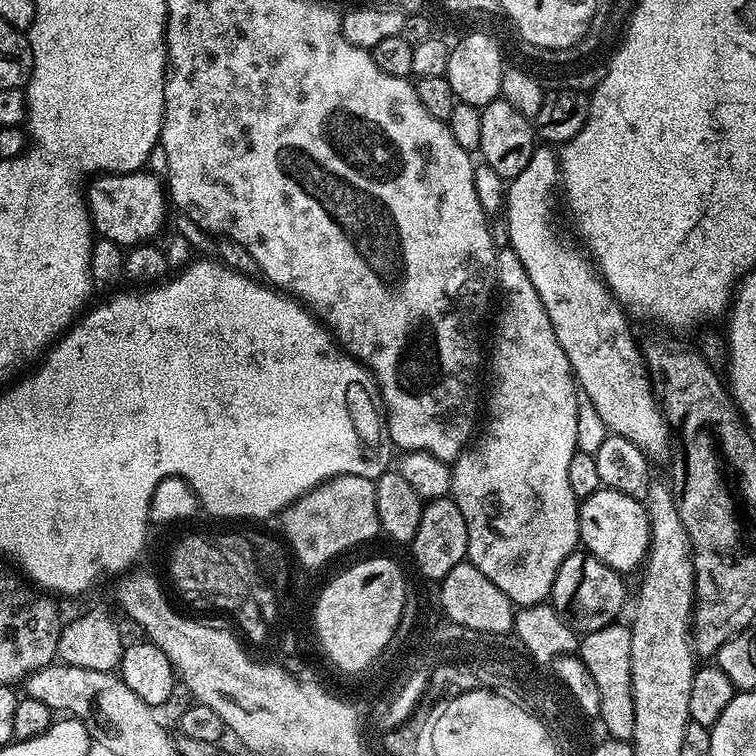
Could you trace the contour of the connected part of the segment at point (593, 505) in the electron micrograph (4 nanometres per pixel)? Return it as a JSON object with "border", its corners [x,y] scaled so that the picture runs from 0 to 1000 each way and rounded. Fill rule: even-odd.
{"border":[[[795,643],[786,653],[771,657],[767,668],[767,720],[775,726],[778,734],[791,738],[813,757],[832,759],[853,745],[857,734],[857,673],[848,663],[833,659],[811,646]]]}

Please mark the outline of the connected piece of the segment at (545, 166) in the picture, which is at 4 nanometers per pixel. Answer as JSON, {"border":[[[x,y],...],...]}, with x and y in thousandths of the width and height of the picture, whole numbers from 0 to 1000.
{"border":[[[710,194],[709,202],[701,209],[701,214],[696,214],[696,225],[690,225],[690,230],[685,230],[685,235],[680,235],[671,245],[672,249],[672,317],[671,327],[680,331],[680,336],[685,336],[685,347],[690,347],[690,352],[696,357],[696,362],[701,362],[701,373],[706,373],[706,384],[712,384],[712,394],[717,394],[717,405],[722,405],[722,415],[728,415],[728,431],[733,431],[733,437],[738,442],[738,452],[743,452],[743,463],[749,463],[749,474],[757,485],[757,496],[761,497],[766,517],[770,520],[771,528],[783,533],[783,544],[791,548],[791,553],[799,560],[800,567],[811,577],[821,577],[833,585],[839,585],[839,590],[844,590],[844,595],[849,595],[858,610],[868,611],[873,608],[884,598],[884,582],[886,587],[886,562],[882,549],[870,528],[870,520],[865,512],[865,504],[858,493],[854,480],[853,467],[847,467],[847,460],[841,456],[841,450],[836,446],[836,439],[831,435],[831,423],[833,418],[823,406],[819,397],[804,385],[803,376],[791,364],[787,353],[771,337],[766,339],[757,328],[750,328],[743,319],[735,313],[735,307],[730,303],[730,253],[738,249],[738,206],[729,194]]]}

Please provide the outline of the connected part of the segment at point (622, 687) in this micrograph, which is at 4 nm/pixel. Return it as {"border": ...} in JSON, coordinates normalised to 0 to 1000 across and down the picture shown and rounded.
{"border":[[[816,823],[796,828],[796,833],[771,837],[765,852],[765,866],[770,876],[775,876],[775,886],[780,886],[786,902],[791,907],[791,923],[794,925],[792,954],[799,954],[799,963],[811,979],[835,980],[839,971],[839,918],[836,917],[836,886],[833,881],[833,849],[836,833],[829,824]]]}

